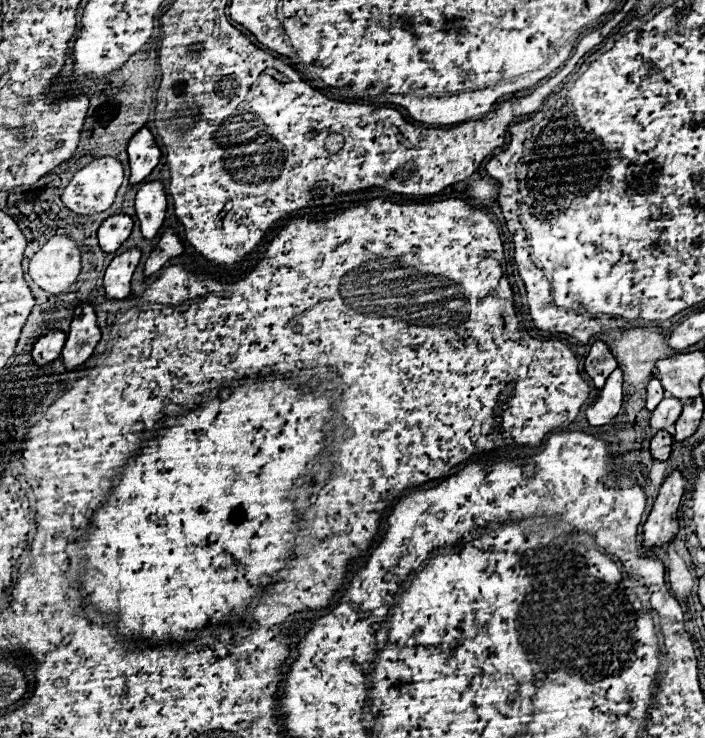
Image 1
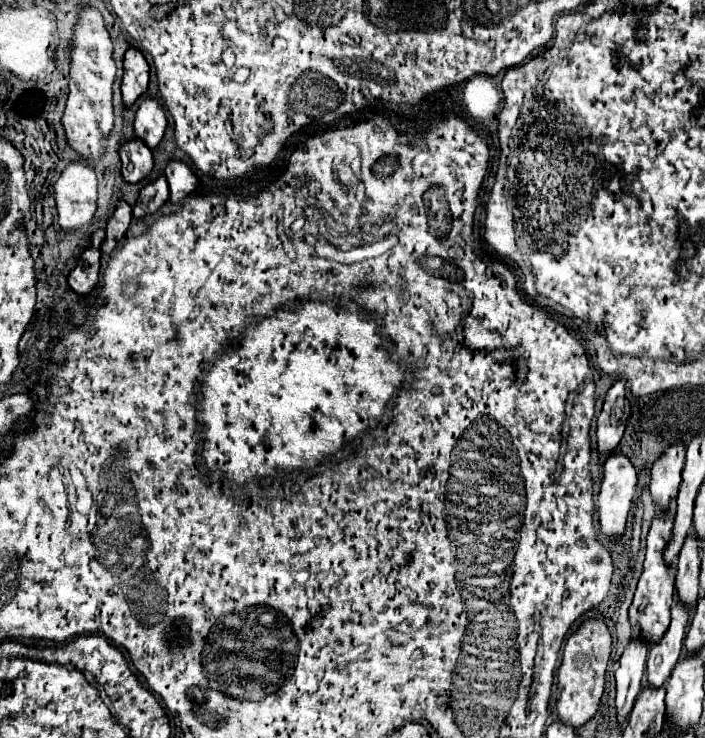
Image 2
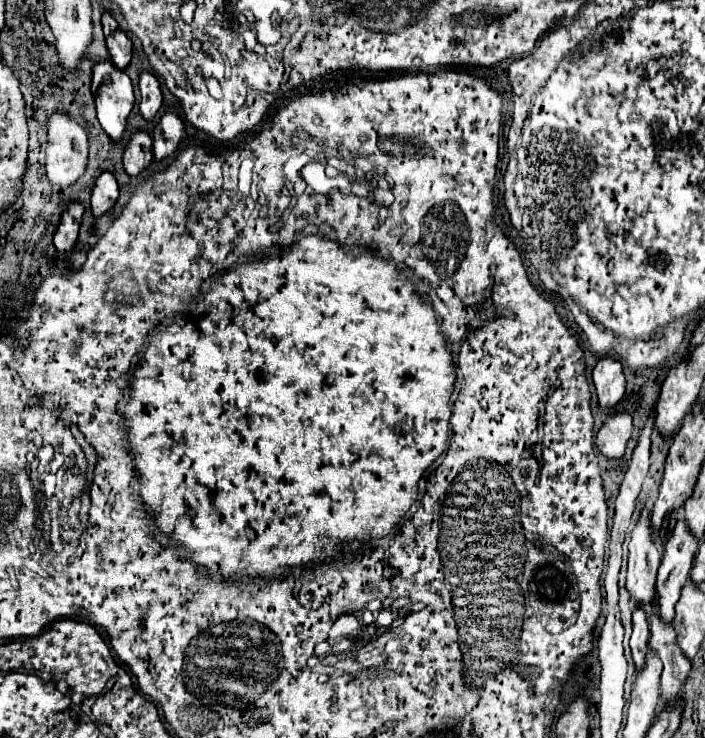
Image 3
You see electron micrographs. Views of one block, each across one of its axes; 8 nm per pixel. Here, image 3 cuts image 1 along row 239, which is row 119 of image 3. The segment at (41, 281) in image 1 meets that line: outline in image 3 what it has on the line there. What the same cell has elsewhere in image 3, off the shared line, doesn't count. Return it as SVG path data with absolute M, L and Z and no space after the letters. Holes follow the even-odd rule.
M58 110L48 122L46 176L58 188L68 188L84 176L88 166L88 136L80 124Z

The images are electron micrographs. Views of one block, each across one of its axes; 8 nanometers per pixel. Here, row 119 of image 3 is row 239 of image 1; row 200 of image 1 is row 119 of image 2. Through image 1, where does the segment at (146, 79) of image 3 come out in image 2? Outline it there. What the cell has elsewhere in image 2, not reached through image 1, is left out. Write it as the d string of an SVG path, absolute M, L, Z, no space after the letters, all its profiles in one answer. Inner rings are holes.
M146 98L136 110L136 122L134 122L136 136L144 140L148 148L154 148L162 140L164 130L166 130L166 114L162 106L156 100Z

